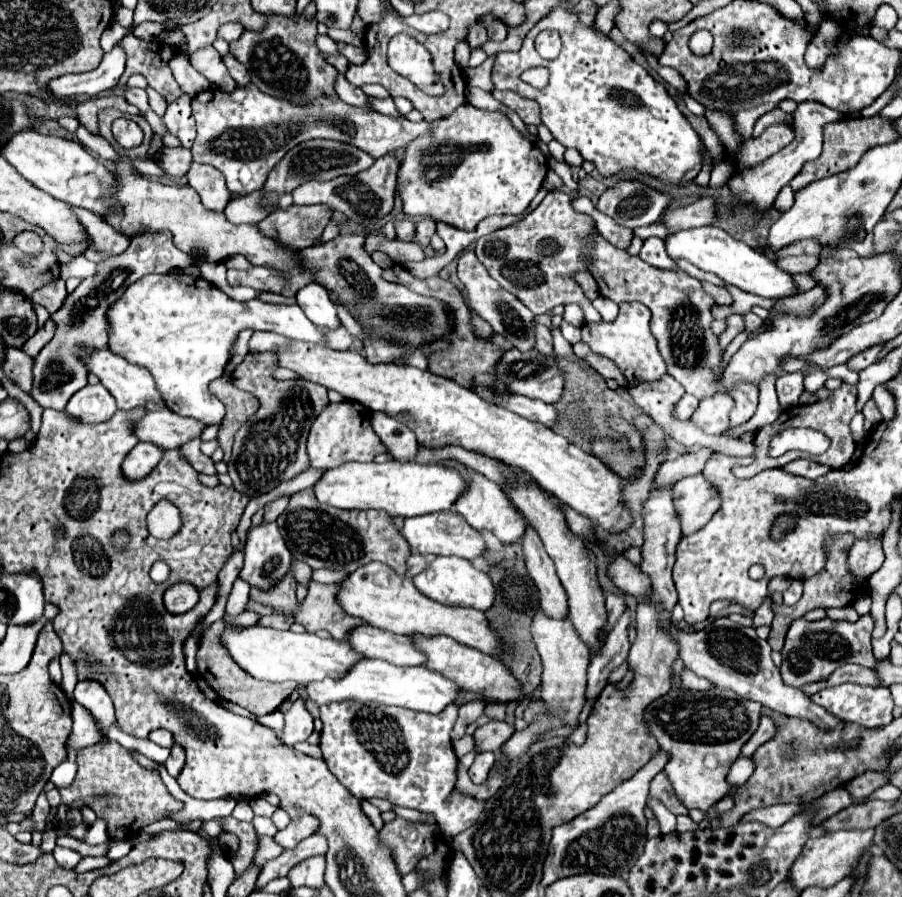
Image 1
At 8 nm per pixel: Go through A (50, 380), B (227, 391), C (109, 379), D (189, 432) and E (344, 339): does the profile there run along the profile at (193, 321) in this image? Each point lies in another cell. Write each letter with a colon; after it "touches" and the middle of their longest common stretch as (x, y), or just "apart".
A: touches (121, 297)
B: touches (216, 397)
C: touches (144, 368)
D: touches (186, 416)
E: touches (325, 336)

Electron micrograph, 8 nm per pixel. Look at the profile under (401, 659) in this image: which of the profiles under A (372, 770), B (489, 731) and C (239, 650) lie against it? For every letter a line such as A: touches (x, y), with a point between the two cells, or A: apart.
A: apart
B: apart
C: touches (354, 649)

